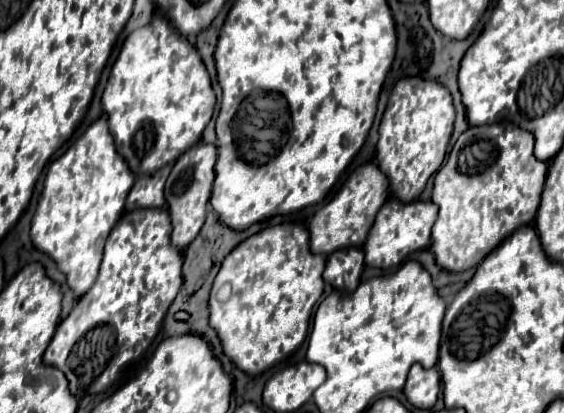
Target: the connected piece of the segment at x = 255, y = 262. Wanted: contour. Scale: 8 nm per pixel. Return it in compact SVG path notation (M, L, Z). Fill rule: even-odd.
M295 222L265 228L225 256L209 296L209 326L215 328L225 356L231 358L239 370L257 376L301 346L309 330L313 306L323 294L323 270L325 256L309 250L309 232L303 224Z

